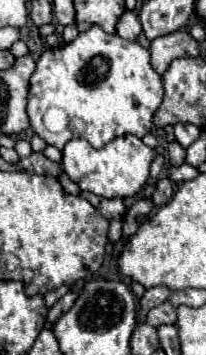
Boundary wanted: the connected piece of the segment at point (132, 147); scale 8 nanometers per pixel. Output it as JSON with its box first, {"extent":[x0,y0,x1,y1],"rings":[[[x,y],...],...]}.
{"extent":[63,135,163,197],"rings":[[[121,135],[107,143],[103,149],[93,149],[89,141],[85,139],[71,139],[63,149],[63,171],[83,189],[91,191],[99,197],[135,197],[149,179],[151,161],[155,155],[163,153],[159,147],[147,147],[139,137],[135,135]]]}

